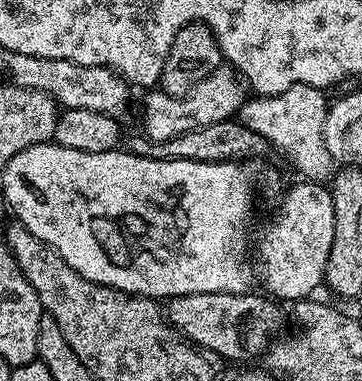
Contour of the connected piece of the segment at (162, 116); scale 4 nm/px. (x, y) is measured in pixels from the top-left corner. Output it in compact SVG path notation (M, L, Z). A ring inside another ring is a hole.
M229 65L217 67L211 75L192 93L184 97L172 97L160 89L150 89L142 99L142 131L141 134L152 143L163 143L172 137L180 137L180 133L188 133L192 129L204 129L204 125L216 125L225 119L234 119L238 110L248 100L248 88L237 71Z

